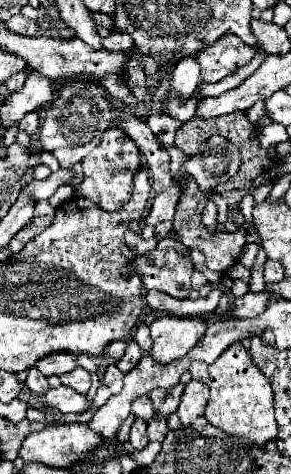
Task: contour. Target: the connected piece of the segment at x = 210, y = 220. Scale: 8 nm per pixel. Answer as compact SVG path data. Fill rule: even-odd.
M209 202L205 206L205 212L201 214L201 222L209 232L217 232L217 210L215 210L215 202Z

